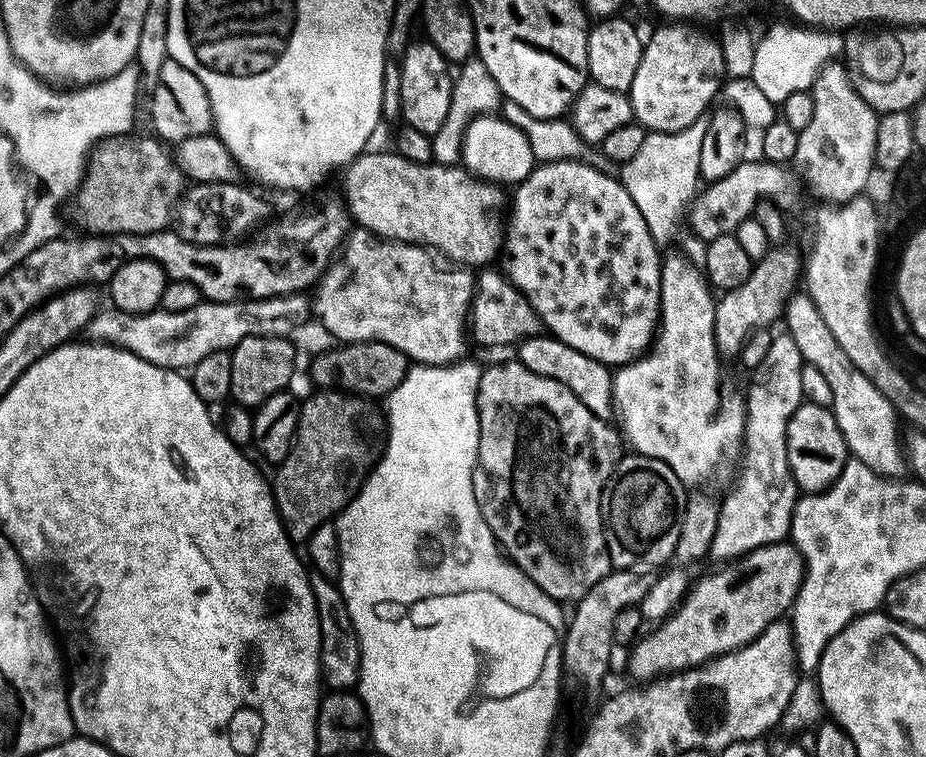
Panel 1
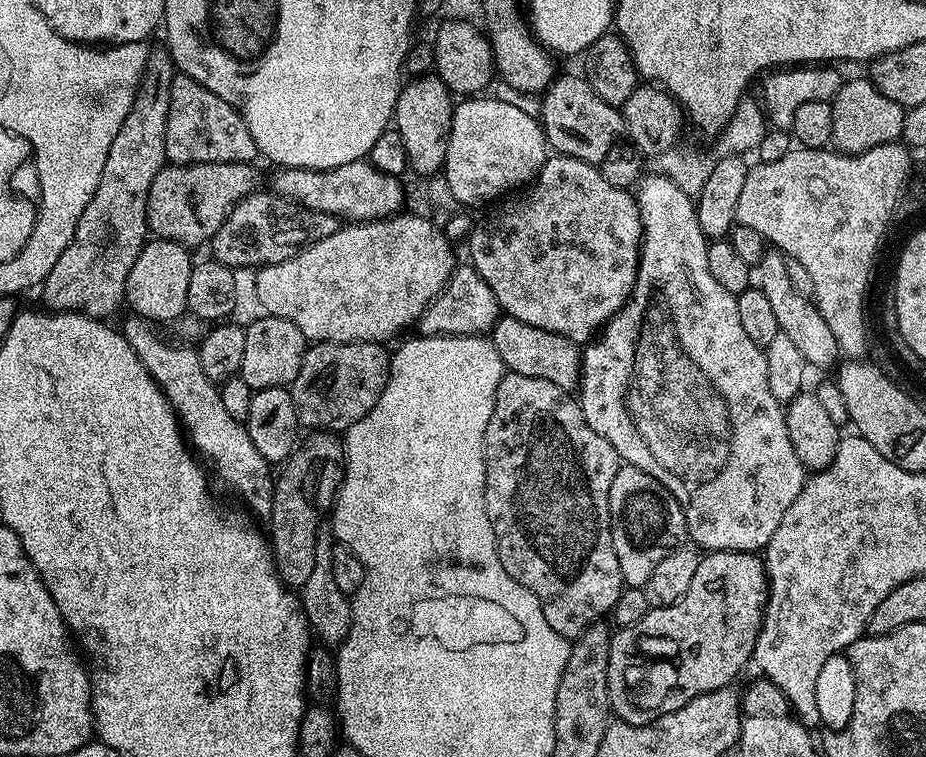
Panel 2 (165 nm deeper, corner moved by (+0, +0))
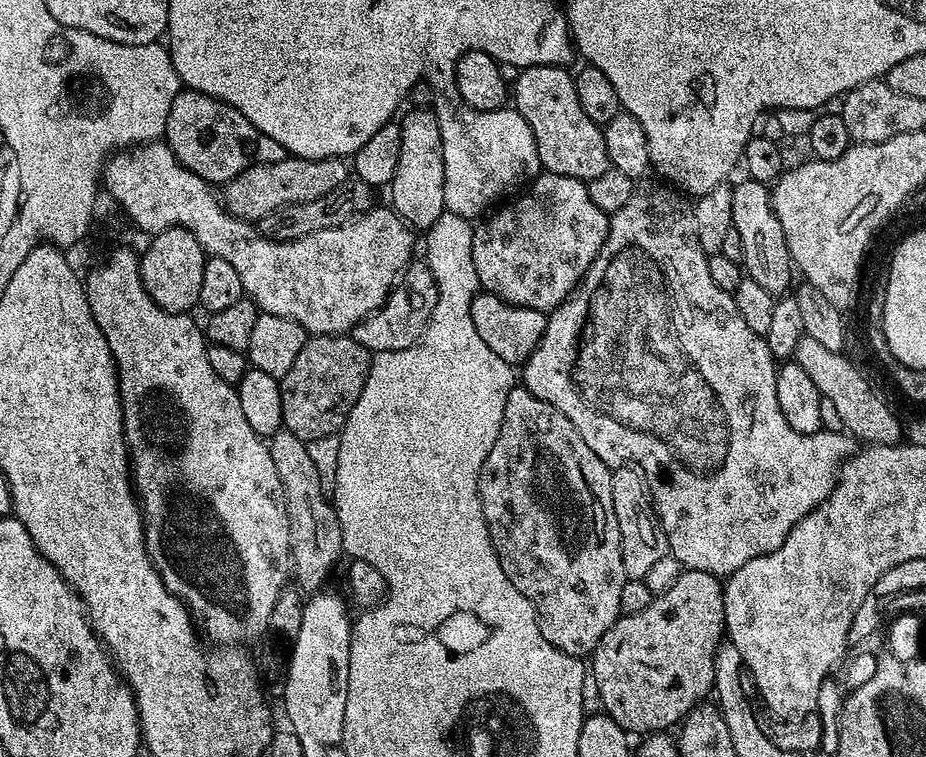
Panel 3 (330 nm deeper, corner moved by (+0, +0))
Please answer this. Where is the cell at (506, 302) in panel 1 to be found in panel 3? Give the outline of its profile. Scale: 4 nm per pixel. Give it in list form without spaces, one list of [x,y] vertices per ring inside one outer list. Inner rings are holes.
[[[413,262],[404,269],[400,279],[388,293],[384,305],[376,312],[371,312],[365,320],[359,320],[350,335],[369,354],[406,350],[414,346],[420,335],[428,329],[437,302],[438,286],[434,274],[429,270],[427,263]]]

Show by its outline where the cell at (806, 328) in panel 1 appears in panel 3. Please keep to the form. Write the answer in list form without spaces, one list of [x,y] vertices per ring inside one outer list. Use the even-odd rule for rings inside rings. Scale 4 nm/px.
[[[749,178],[742,180],[740,185],[732,188],[730,214],[732,230],[738,234],[738,238],[742,238],[743,271],[747,279],[758,282],[758,286],[765,290],[770,290],[773,294],[787,293],[794,284],[794,265],[786,246],[782,222],[778,222],[778,214],[774,214],[769,185]]]

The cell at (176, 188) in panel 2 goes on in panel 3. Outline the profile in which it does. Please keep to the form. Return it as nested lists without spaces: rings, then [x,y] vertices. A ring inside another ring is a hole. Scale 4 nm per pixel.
[[[285,155],[283,160],[270,162],[269,164],[255,164],[250,166],[242,174],[229,180],[222,188],[222,203],[230,214],[249,222],[259,222],[270,214],[274,214],[280,208],[287,208],[289,204],[305,204],[314,202],[314,198],[326,198],[326,194],[336,192],[350,178],[350,168],[343,159],[331,156],[321,160],[307,160],[301,156]]]

